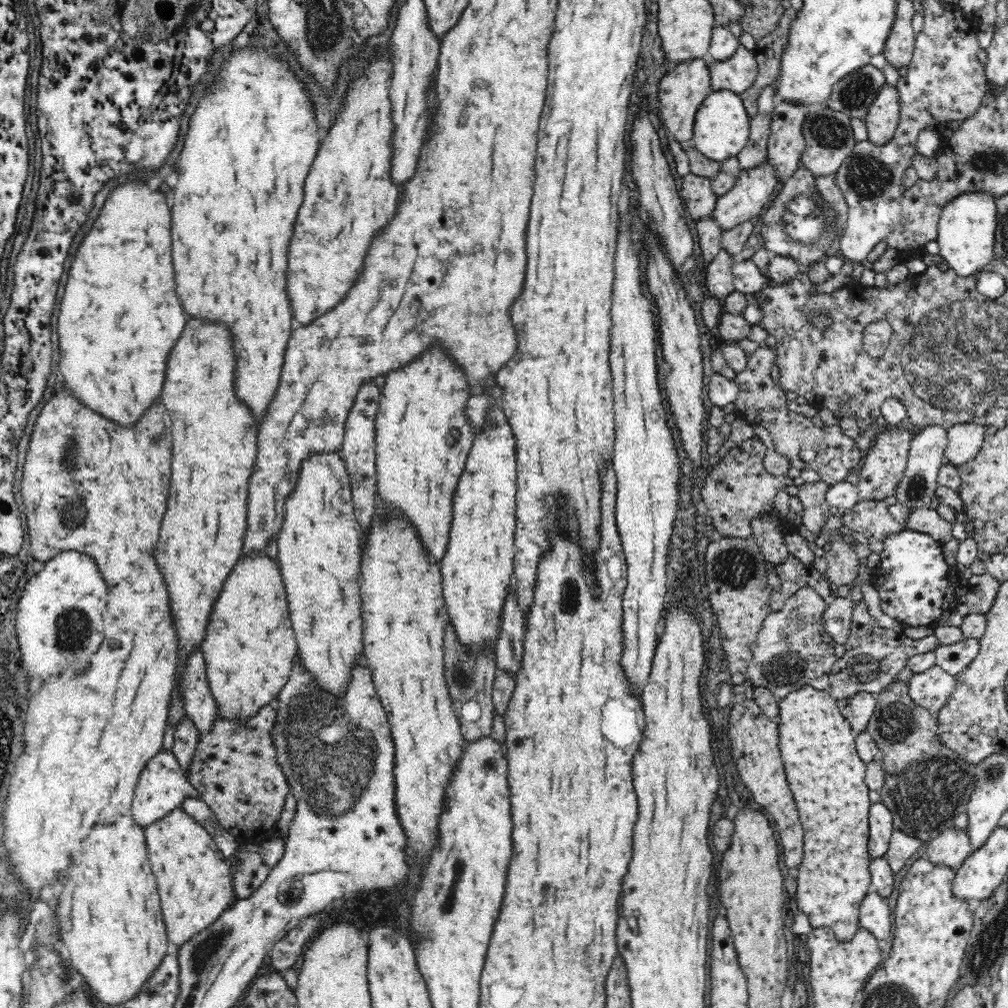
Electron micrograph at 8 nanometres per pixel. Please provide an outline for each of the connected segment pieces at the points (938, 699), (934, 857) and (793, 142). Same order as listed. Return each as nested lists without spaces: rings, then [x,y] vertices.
[[[936,664],[926,672],[914,673],[908,683],[910,699],[934,716],[948,704],[954,690],[956,690],[956,676]]]
[[[948,828],[927,843],[928,860],[934,866],[957,869],[972,854],[968,833],[965,829]]]
[[[784,100],[775,106],[767,142],[767,162],[773,166],[780,184],[784,184],[800,166],[806,146],[802,125],[808,113],[808,104],[794,104]]]

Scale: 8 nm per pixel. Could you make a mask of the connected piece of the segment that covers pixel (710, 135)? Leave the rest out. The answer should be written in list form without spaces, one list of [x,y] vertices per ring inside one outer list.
[[[713,90],[712,94],[702,101],[696,113],[693,137],[688,144],[709,159],[725,161],[732,156],[737,156],[746,146],[750,134],[750,121],[751,117],[739,94],[731,90]]]

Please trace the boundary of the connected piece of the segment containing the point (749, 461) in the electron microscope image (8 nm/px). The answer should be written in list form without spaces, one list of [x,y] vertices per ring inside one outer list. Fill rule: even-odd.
[[[754,437],[731,448],[717,462],[710,475],[704,478],[700,494],[708,508],[714,528],[723,536],[744,539],[752,536],[752,520],[768,514],[774,507],[774,498],[786,484],[786,479],[769,474],[763,465],[766,445]]]

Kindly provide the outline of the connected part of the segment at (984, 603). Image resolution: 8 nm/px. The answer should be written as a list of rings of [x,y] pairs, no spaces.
[[[987,572],[973,574],[965,586],[966,604],[971,613],[986,614],[994,604],[1002,582]]]

